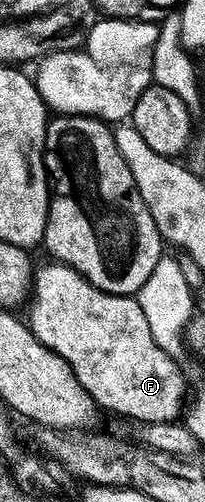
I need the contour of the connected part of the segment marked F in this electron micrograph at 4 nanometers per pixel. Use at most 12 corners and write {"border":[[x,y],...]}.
{"border":[[34,272],[29,326],[96,408],[184,414],[187,383],[138,298]]}

